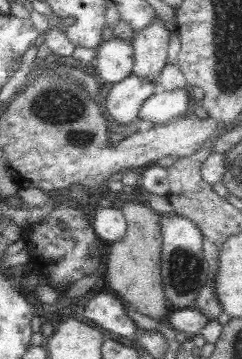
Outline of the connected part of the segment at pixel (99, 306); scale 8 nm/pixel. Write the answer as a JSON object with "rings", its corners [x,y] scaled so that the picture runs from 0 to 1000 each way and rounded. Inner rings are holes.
{"rings":[[[434,805],[368,833],[343,872],[355,883],[351,891],[508,939],[562,930],[570,911],[529,883],[504,836],[479,819]]]}

